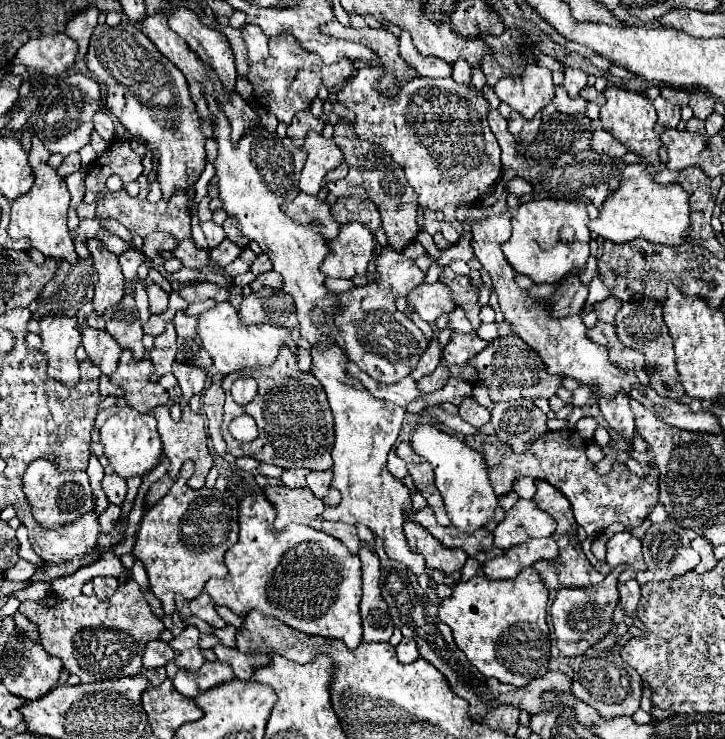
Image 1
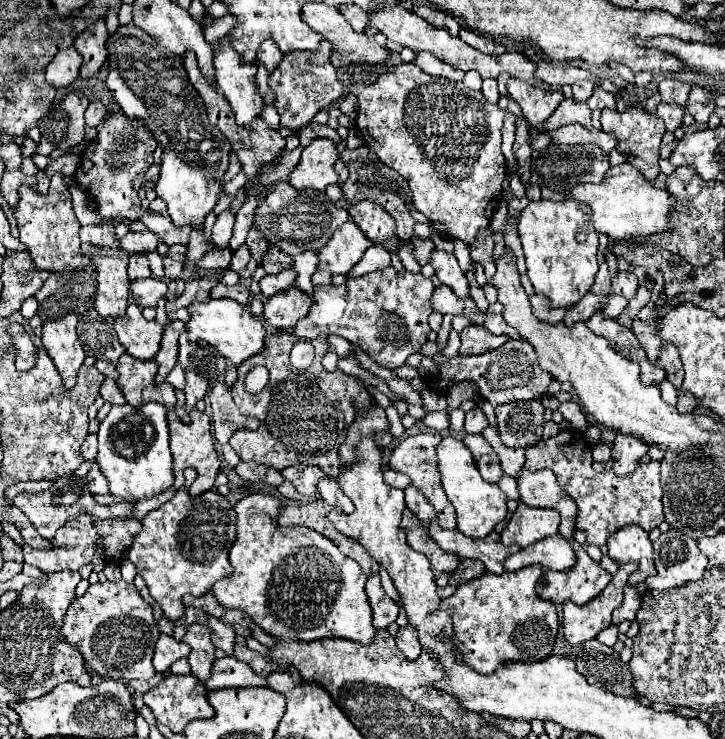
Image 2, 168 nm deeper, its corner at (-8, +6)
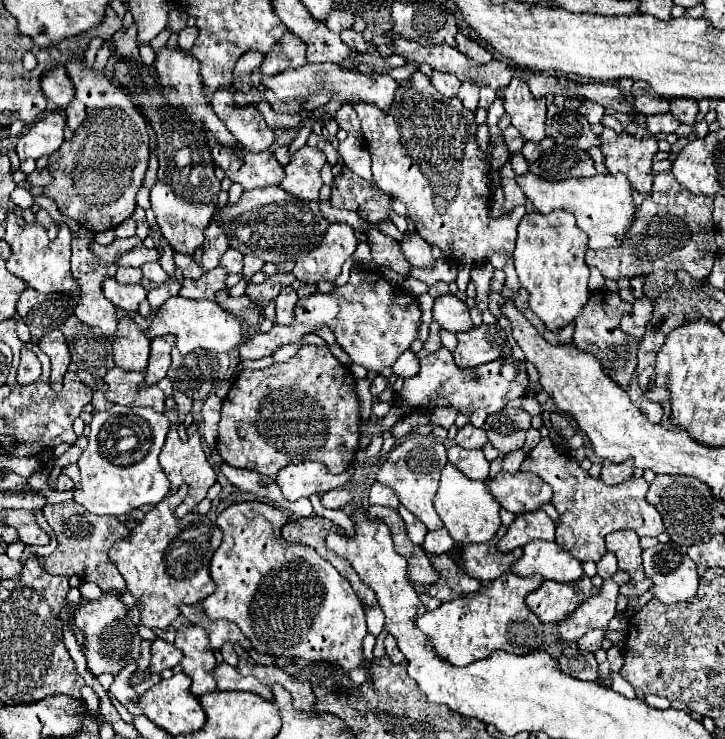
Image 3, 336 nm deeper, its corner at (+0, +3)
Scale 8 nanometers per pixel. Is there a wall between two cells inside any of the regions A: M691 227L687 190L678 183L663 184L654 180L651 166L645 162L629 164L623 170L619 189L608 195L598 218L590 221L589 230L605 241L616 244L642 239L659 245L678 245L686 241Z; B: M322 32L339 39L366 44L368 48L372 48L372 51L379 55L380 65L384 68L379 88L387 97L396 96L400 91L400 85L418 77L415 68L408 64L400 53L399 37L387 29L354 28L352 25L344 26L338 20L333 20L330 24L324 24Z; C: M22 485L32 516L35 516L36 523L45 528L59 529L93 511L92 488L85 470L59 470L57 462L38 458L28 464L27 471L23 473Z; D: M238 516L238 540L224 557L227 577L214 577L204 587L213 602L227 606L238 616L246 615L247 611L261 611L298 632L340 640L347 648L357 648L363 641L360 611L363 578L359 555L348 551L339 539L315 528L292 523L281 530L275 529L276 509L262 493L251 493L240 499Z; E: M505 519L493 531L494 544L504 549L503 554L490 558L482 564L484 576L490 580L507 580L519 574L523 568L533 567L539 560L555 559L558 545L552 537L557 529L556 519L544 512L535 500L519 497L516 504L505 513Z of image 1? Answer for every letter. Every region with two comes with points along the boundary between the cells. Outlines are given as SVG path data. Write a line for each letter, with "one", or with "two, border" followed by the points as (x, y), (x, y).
A: one
B: one
C: one
D: one
E: two, border (551, 536), (530, 538), (523, 543), (504, 549)

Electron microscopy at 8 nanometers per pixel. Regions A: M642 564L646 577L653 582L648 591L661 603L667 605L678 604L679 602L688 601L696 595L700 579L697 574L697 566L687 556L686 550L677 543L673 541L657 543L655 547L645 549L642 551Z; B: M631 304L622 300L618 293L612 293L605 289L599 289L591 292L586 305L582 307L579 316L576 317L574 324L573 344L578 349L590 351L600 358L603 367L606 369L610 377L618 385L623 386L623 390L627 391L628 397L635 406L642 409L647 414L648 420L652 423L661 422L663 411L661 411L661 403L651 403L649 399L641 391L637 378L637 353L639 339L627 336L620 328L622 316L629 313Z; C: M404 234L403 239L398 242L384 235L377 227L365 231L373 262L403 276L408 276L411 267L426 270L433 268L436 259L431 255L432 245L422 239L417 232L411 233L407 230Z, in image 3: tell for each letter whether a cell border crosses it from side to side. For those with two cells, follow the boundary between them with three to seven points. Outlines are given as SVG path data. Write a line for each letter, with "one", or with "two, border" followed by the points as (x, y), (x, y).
A: one
B: one
C: two, border (400, 242), (402, 255), (412, 266)

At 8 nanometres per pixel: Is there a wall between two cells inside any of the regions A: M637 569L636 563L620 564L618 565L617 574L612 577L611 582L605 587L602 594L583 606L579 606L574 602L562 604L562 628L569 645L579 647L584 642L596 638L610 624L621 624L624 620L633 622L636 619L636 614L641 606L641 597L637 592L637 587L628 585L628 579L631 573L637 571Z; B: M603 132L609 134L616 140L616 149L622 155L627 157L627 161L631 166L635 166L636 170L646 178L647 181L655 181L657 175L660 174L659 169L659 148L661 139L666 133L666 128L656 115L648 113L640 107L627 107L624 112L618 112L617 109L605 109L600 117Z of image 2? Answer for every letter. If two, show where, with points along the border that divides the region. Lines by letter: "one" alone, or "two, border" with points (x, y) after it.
A: two, border (627, 584), (623, 589), (622, 601), (611, 613), (611, 623)
B: one

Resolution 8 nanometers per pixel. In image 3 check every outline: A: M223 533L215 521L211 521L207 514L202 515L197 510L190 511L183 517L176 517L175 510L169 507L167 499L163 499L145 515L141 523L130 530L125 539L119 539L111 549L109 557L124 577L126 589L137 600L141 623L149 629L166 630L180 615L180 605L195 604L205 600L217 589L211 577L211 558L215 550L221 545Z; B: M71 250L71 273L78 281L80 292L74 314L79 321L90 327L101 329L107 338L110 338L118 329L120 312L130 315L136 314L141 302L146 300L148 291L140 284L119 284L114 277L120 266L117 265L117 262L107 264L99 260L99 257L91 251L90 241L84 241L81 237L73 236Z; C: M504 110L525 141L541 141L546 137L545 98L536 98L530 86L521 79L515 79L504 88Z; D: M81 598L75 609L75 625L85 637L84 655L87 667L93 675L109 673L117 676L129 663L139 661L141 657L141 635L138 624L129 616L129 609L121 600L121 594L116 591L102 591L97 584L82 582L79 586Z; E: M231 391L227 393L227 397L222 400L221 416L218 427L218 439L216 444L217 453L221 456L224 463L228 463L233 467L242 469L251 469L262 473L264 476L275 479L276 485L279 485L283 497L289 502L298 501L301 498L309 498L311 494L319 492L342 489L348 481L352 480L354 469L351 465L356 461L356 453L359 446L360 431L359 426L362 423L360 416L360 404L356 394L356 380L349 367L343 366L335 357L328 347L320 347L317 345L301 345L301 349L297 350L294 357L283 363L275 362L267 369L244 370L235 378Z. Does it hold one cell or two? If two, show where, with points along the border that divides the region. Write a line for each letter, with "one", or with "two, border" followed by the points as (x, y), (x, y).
A: one
B: two, border (113, 278), (108, 277), (102, 283), (102, 292), (120, 311)
C: one
D: two, border (103, 591), (95, 600), (84, 598), (82, 595)
E: two, border (350, 466), (342, 472), (333, 473), (322, 462), (296, 461), (286, 464), (275, 479)

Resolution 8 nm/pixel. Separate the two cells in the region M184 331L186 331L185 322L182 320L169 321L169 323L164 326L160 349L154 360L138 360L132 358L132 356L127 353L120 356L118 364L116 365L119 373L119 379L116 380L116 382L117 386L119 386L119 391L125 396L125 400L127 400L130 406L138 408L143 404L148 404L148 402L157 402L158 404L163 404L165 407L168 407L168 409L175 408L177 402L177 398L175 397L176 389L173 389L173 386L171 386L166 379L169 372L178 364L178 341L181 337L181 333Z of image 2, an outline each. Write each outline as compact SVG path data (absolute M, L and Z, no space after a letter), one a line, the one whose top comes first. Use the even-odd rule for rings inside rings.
M182 320L169 321L164 326L160 349L154 358L158 366L155 383L165 382L169 372L178 364L178 341L184 331L186 331L185 322Z
M126 353L120 356L116 368L119 373L117 386L130 406L138 408L148 402L157 402L168 409L175 408L176 389L167 381L155 383L158 366L154 360L142 361Z

